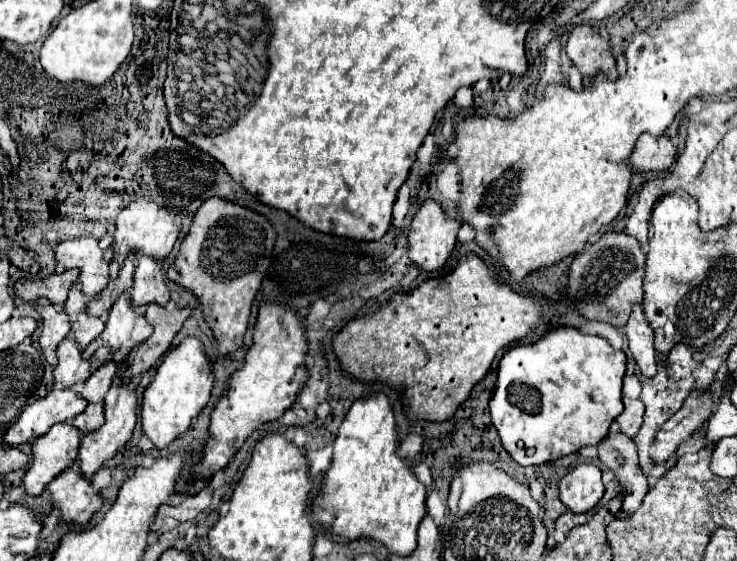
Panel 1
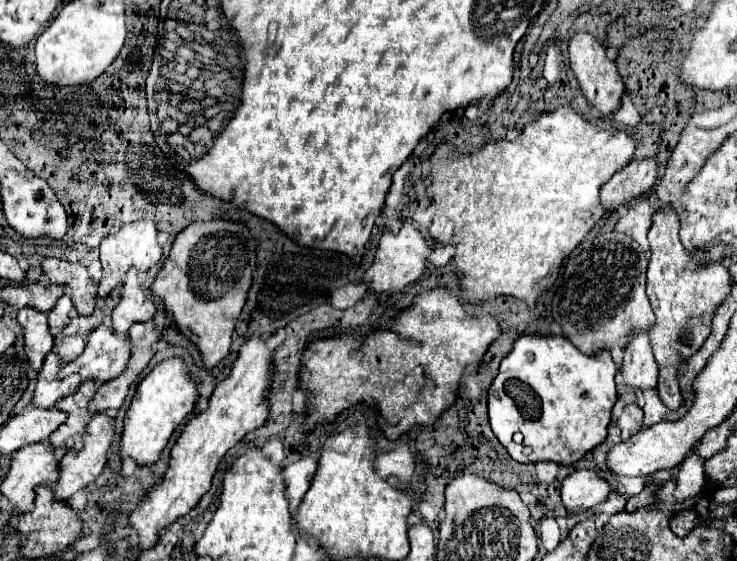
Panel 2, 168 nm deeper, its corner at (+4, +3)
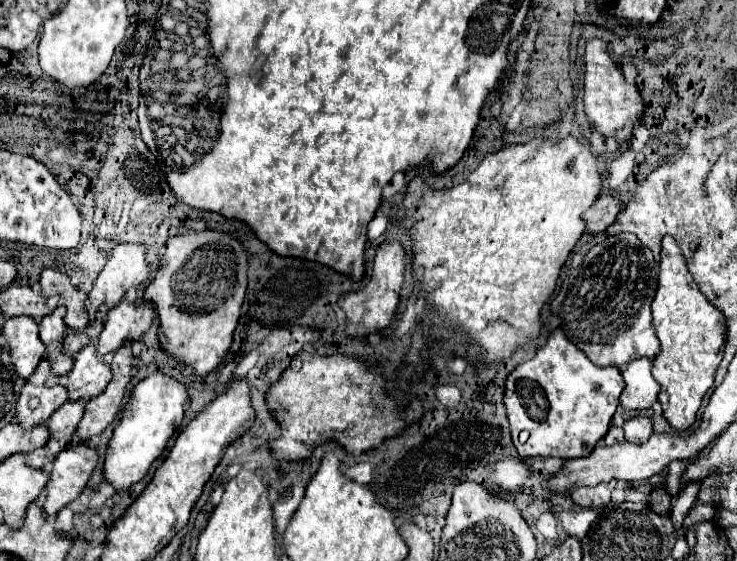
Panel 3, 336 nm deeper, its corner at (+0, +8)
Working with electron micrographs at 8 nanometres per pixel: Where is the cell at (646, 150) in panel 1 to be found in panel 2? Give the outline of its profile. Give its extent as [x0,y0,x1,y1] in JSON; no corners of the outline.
[601,158,659,212]

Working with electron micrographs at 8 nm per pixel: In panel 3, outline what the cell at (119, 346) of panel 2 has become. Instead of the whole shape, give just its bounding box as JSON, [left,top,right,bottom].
[47,345,111,401]

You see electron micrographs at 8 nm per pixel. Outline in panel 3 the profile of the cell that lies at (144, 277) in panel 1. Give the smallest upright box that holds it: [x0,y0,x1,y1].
[97,303,153,357]

